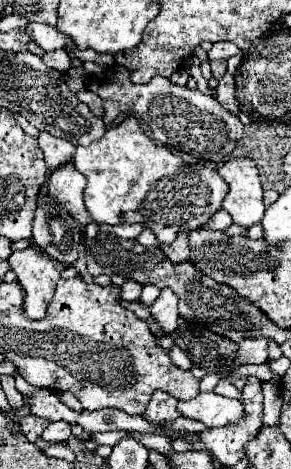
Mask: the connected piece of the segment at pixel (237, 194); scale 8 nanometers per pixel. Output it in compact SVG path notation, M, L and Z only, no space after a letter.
M246 157L230 159L218 167L218 173L230 185L222 209L230 213L232 221L246 229L260 223L266 207L262 203L264 189L260 185L256 163Z

